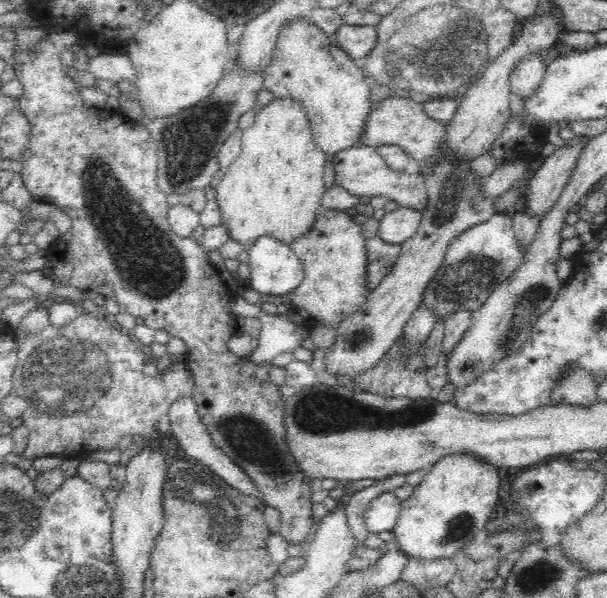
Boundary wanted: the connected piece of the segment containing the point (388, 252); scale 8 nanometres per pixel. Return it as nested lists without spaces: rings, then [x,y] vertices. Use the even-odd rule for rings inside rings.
[[[378,235],[365,238],[366,241],[366,289],[372,292],[392,270],[394,262],[402,252],[401,245],[388,244]]]

